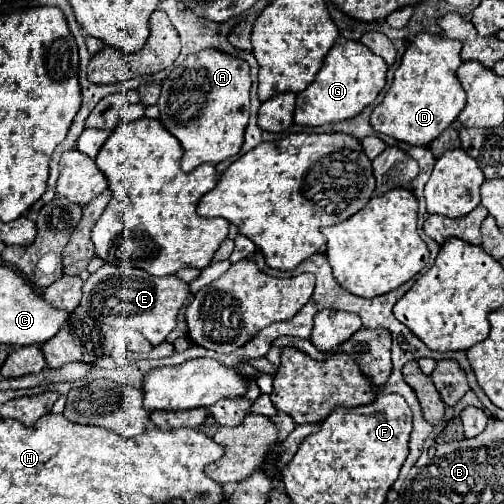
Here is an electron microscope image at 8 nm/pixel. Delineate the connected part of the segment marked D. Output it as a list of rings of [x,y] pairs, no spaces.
[[[419,33],[405,51],[383,103],[371,113],[373,129],[409,145],[425,147],[435,141],[457,119],[467,103],[467,95],[455,75],[457,67],[463,63],[459,53],[461,41]]]

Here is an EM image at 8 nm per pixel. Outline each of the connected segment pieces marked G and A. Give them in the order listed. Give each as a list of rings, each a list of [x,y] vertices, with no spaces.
[[[337,41],[329,49],[315,81],[297,95],[295,123],[317,127],[359,115],[383,91],[385,77],[387,77],[387,63],[379,55],[371,53],[359,41]]]
[[[205,49],[189,55],[183,65],[175,67],[161,83],[159,97],[159,121],[175,135],[183,147],[181,169],[191,173],[203,163],[217,165],[227,157],[239,153],[243,145],[243,133],[249,121],[249,65],[217,49]]]

